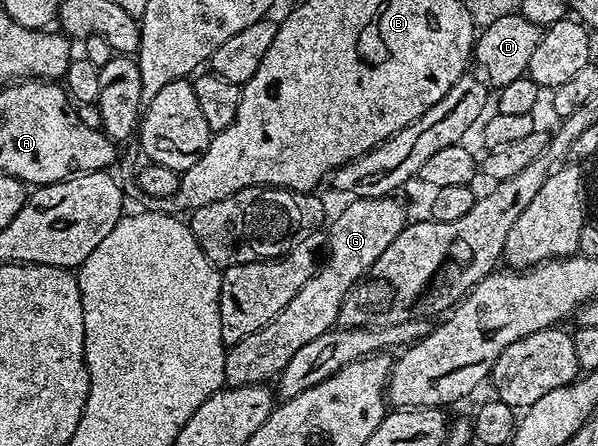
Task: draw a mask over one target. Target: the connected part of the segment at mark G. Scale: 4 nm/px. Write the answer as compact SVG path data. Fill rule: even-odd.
M355 197L338 213L338 218L331 220L330 254L326 262L321 262L320 268L313 277L296 291L296 295L260 331L252 331L252 335L244 335L236 344L226 351L224 375L227 386L260 385L270 383L278 374L288 367L288 359L300 351L312 339L320 339L329 329L339 324L341 305L349 291L359 281L366 277L370 268L384 251L388 250L403 228L408 224L406 209L400 202L389 197Z

